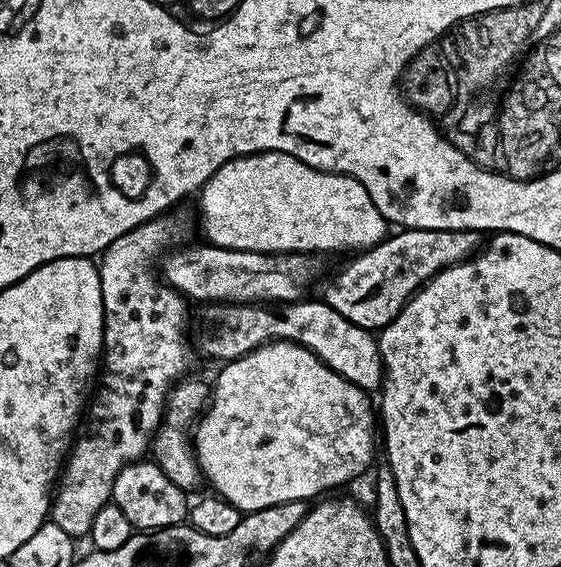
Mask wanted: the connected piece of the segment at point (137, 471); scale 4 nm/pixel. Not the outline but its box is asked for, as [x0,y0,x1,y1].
[111,460,189,531]

